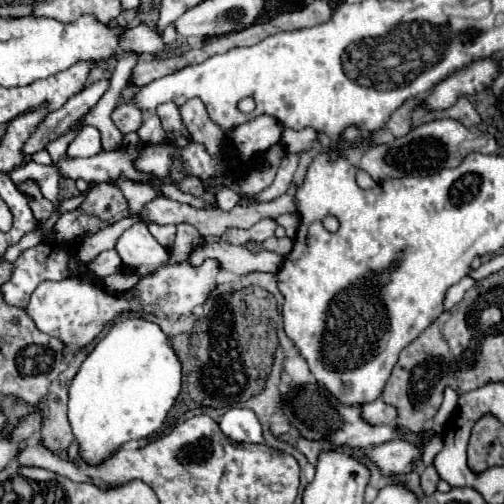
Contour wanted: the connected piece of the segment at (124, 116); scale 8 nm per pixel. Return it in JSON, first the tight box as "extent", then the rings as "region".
{"extent":[112,102,144,134],"region":[[[128,102],[128,104],[122,104],[122,106],[114,108],[112,122],[122,134],[128,134],[128,132],[138,132],[144,118],[142,118],[142,112],[134,110],[134,106],[130,106],[130,102]]]}

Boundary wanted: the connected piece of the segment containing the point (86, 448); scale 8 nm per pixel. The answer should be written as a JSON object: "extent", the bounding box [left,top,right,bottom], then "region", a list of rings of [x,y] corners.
{"extent":[68,318,180,466],"region":[[[144,318],[114,324],[82,362],[70,384],[68,422],[84,464],[100,466],[122,444],[158,432],[180,394],[180,378],[178,356],[158,324]]]}

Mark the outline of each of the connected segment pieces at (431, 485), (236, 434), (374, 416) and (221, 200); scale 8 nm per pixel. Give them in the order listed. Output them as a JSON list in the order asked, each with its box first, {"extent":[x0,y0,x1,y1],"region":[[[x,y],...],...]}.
[{"extent":[420,466,440,494],"region":[[[428,466],[428,468],[420,474],[420,484],[422,484],[424,494],[434,494],[438,482],[440,482],[440,476],[438,476],[438,472],[436,472],[434,466]]]},{"extent":[218,408,264,444],"region":[[[230,408],[218,422],[224,436],[228,436],[234,442],[254,444],[264,442],[262,438],[262,424],[256,418],[256,414],[248,408]]]},{"extent":[362,398,398,424],"region":[[[376,398],[374,402],[368,402],[362,406],[362,416],[366,418],[366,422],[374,422],[374,424],[394,424],[398,418],[398,412],[394,406],[386,404],[382,398]]]},{"extent":[216,188,240,209],"region":[[[223,188],[216,193],[217,206],[220,209],[232,209],[240,201],[240,197],[231,189]]]}]

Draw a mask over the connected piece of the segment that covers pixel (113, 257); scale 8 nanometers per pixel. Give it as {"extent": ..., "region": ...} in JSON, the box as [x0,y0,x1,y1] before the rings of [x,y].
{"extent":[88,250,122,278],"region":[[[114,250],[100,252],[92,262],[88,262],[88,270],[94,272],[96,276],[100,276],[100,278],[106,278],[108,274],[118,272],[120,266],[122,266],[122,262],[120,262],[120,258]]]}

